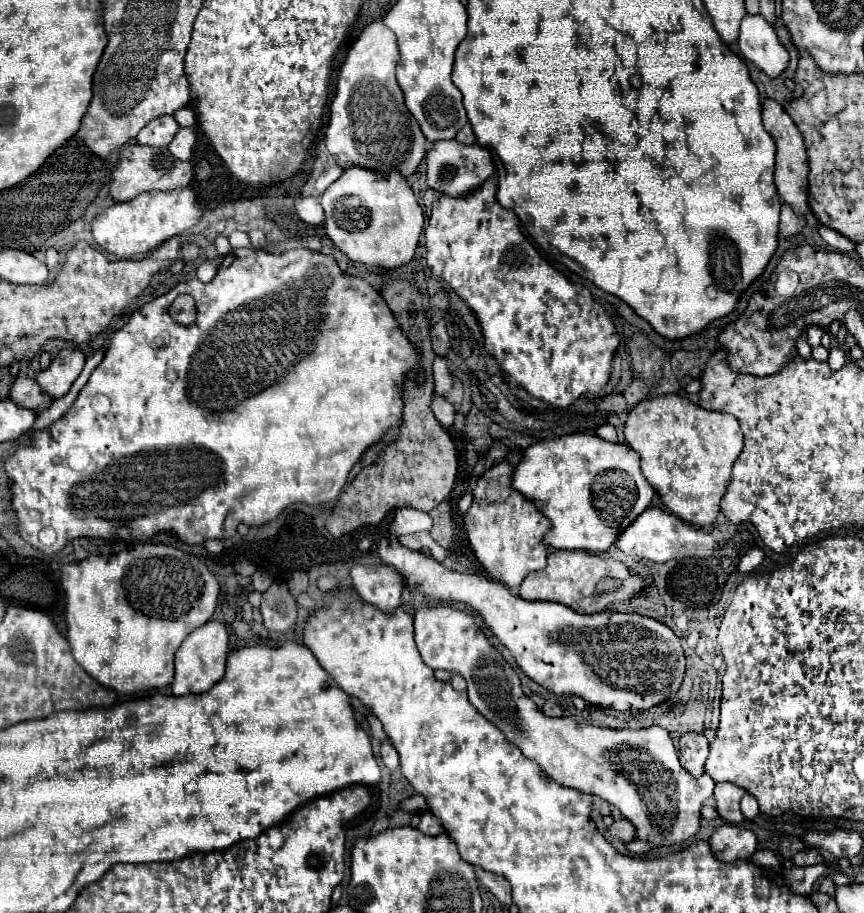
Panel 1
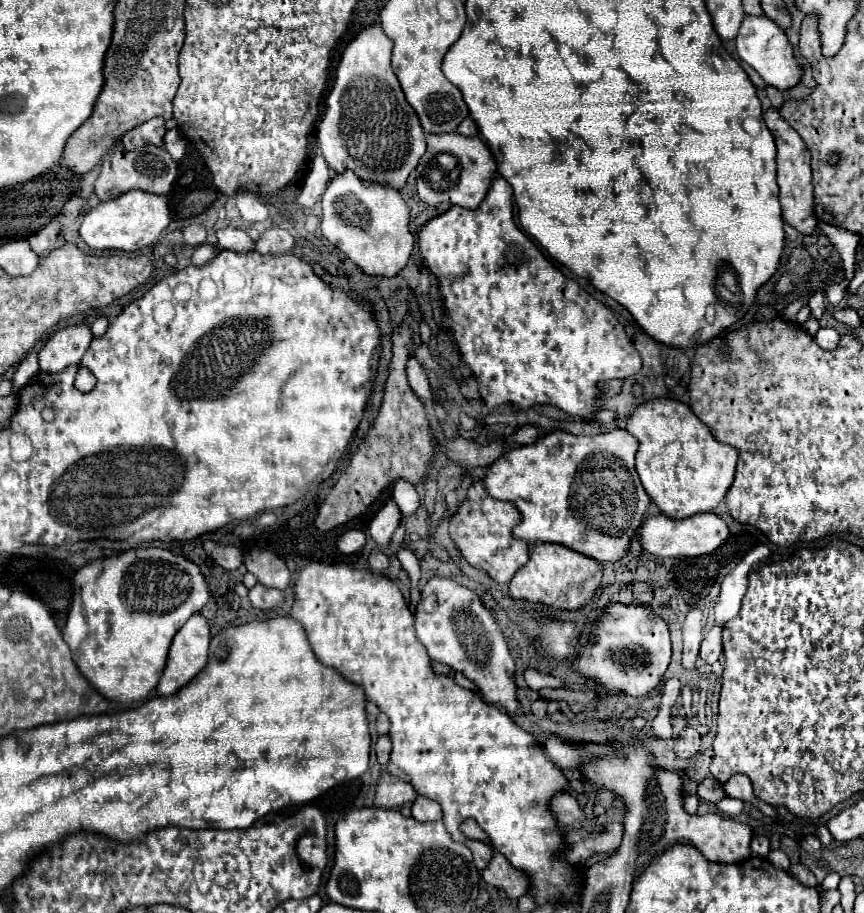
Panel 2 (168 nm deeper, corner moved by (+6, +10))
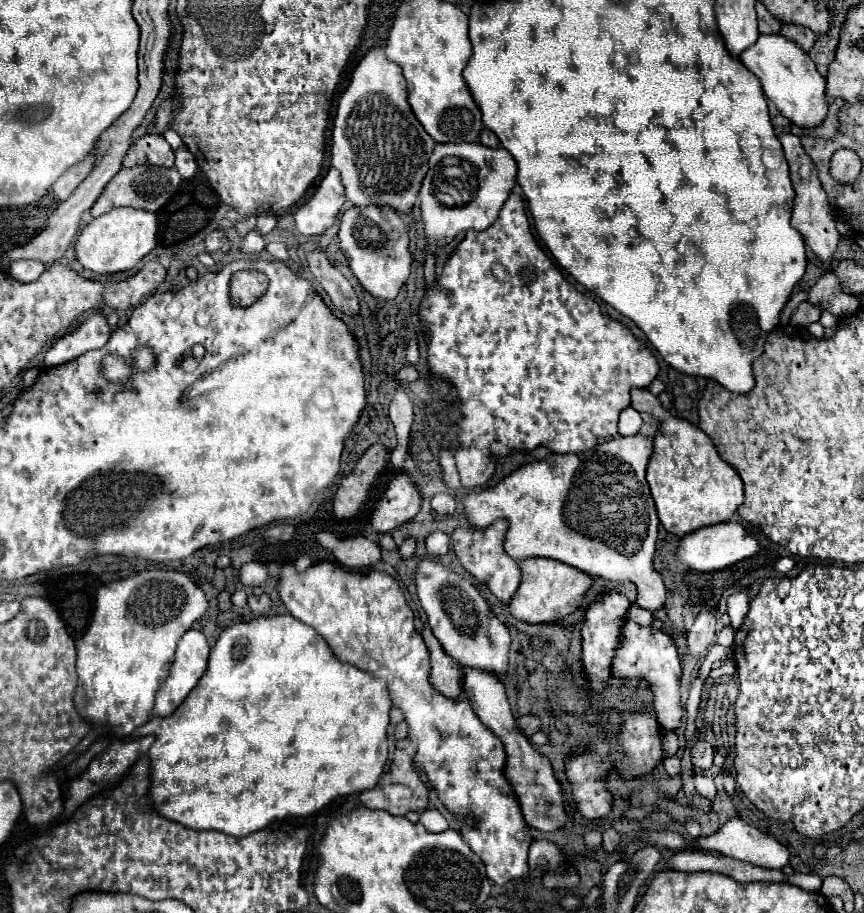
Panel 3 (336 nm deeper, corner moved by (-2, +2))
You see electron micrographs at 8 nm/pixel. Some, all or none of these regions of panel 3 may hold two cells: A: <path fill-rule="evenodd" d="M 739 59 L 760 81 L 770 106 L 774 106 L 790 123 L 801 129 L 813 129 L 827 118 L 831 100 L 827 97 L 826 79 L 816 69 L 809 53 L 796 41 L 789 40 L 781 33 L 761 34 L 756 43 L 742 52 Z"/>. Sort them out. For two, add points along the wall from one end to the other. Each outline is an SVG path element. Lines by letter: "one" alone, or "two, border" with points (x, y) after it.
A: one

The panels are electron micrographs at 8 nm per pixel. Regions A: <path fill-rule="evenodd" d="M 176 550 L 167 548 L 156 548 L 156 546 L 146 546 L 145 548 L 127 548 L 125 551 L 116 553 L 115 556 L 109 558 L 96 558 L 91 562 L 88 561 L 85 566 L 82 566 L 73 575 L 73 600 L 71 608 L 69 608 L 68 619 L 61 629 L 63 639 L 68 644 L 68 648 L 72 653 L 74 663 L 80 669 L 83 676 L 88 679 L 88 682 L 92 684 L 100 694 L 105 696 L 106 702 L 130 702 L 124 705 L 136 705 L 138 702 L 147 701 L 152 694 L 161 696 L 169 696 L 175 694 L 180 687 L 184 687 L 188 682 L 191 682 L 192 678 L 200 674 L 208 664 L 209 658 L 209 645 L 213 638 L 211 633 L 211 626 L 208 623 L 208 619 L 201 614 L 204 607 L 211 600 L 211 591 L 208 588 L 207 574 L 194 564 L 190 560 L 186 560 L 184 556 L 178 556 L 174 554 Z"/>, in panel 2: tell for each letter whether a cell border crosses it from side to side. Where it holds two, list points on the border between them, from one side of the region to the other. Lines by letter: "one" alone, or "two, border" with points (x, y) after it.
A: two, border (200, 613), (194, 613), (175, 632), (169, 645), (163, 672), (154, 689), (155, 691)

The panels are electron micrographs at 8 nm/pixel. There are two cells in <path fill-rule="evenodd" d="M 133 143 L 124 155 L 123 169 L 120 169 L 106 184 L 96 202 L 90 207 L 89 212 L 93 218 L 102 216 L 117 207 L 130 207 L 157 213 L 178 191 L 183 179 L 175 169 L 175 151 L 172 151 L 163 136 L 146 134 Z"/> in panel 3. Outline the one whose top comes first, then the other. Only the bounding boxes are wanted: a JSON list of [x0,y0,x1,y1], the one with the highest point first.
[[123,134,175,168],[90,165,183,218]]

